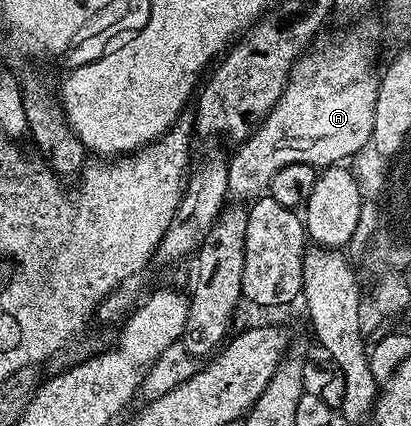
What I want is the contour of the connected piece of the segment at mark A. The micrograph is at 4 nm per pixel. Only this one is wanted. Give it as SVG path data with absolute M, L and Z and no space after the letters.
M351 29L339 45L314 49L295 58L281 99L277 99L269 115L236 148L239 150L230 154L227 197L232 202L251 203L264 196L270 190L273 175L281 167L293 163L330 167L346 162L355 152L371 144L373 111L379 90L377 69L371 66L374 39L363 29Z

